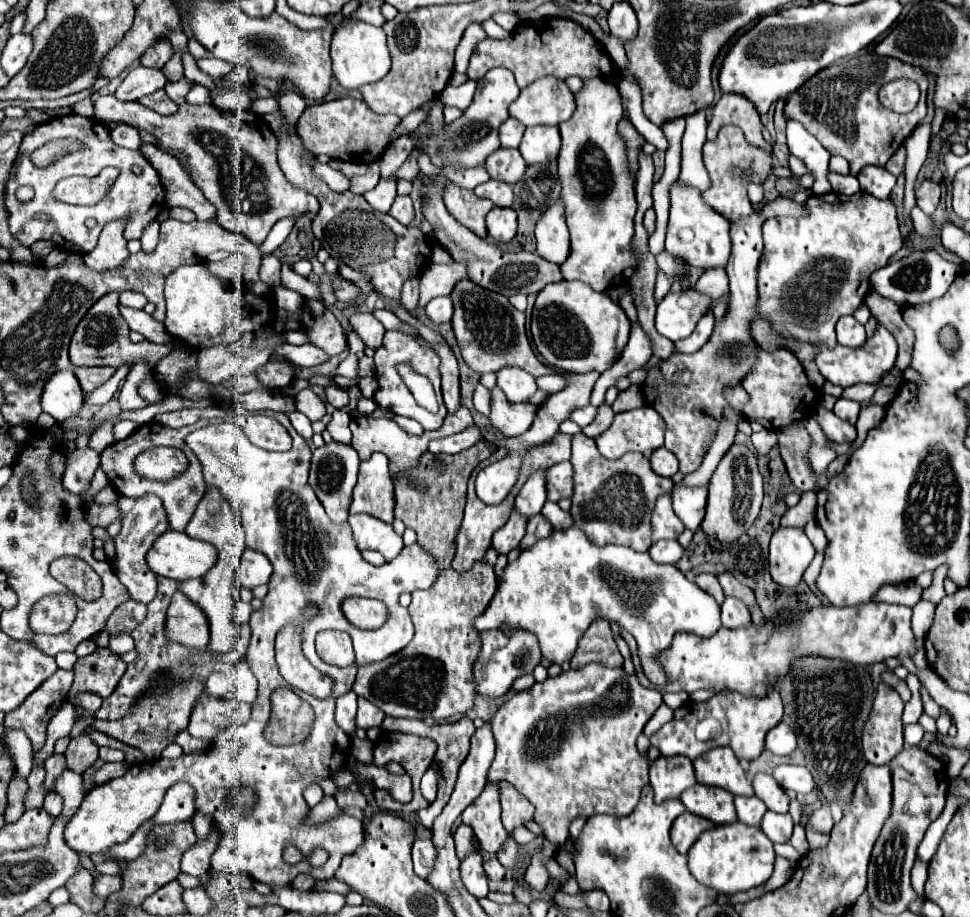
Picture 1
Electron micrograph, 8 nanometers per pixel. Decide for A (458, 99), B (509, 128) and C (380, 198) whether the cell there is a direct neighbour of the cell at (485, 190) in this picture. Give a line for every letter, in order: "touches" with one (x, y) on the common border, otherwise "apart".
A: apart
B: apart
C: apart

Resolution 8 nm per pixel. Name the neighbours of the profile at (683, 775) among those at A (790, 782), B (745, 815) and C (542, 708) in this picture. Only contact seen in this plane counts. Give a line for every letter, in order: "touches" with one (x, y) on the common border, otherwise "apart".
A: apart
B: apart
C: touches (648, 772)

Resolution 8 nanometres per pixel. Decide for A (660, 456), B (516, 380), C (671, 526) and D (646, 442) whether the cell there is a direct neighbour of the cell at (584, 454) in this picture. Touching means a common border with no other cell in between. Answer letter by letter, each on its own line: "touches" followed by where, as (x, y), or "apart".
A: touches (653, 469)
B: apart
C: touches (651, 515)
D: touches (618, 457)

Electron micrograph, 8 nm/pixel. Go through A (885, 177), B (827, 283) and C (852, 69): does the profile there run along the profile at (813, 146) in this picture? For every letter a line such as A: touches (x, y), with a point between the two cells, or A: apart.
A: apart
B: touches (822, 193)
C: touches (811, 134)

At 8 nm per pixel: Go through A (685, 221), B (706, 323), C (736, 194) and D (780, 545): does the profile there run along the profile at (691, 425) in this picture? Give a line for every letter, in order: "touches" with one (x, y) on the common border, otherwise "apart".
A: touches (730, 245)
B: touches (703, 346)
C: touches (741, 216)
D: apart

